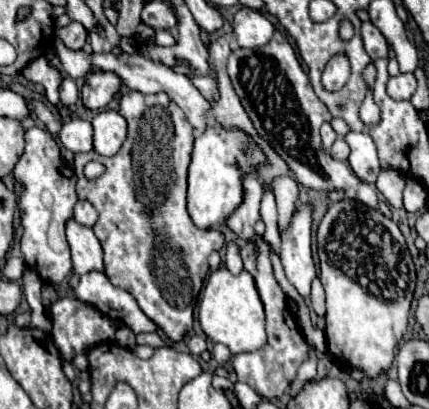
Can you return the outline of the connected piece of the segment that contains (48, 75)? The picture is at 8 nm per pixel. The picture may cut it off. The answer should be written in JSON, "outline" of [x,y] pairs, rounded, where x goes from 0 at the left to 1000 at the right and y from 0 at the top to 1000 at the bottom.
{"outline":[[[96,134],[96,139],[77,144],[77,149],[68,149],[63,164],[58,164],[49,178],[54,178],[54,188],[58,188],[63,198],[77,198],[77,203],[100,208],[105,232],[110,232],[110,242],[114,242],[124,257],[138,252],[138,208],[142,208],[142,198],[147,198],[147,188],[142,188],[138,169],[128,169],[128,164],[105,144],[105,134]]]}

